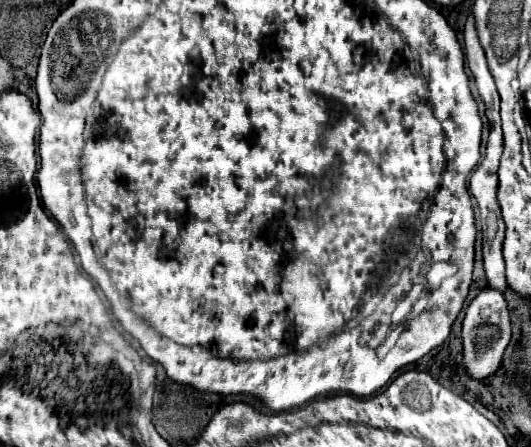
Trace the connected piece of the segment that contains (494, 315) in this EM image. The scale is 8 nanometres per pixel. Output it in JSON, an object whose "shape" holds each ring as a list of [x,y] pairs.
{"shape":[[[482,288],[480,294],[470,302],[464,322],[462,322],[462,338],[464,338],[464,364],[472,378],[482,380],[494,374],[502,362],[502,354],[510,342],[510,316],[508,304],[500,290]]]}

